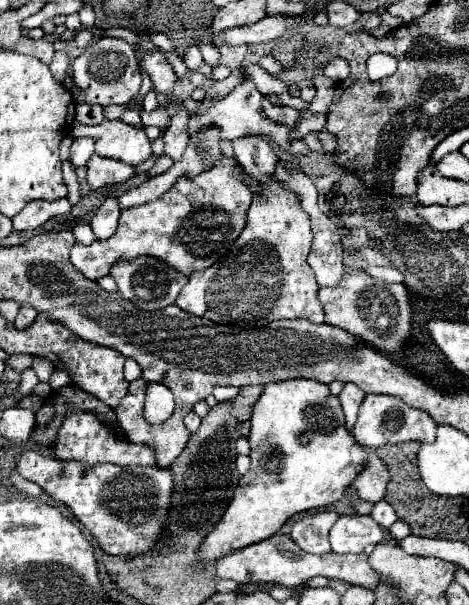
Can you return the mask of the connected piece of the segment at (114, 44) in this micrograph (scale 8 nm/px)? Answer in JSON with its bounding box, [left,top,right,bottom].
[72,38,142,104]

